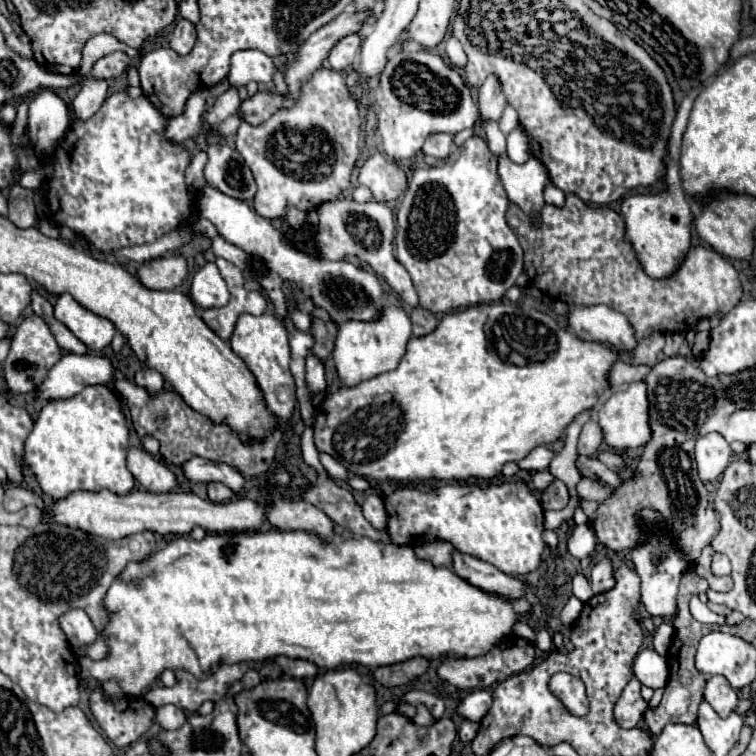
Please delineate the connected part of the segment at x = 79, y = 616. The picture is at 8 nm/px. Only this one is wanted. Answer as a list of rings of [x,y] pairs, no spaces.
[[[68,610],[60,618],[60,628],[66,634],[66,640],[70,646],[82,646],[82,644],[92,644],[98,638],[98,632],[90,618],[86,616],[84,610]]]

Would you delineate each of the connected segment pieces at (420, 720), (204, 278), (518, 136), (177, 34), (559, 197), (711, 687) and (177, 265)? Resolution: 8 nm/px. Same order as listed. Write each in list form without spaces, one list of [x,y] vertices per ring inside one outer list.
[[[418,706],[416,716],[414,716],[414,724],[418,726],[432,726],[436,722],[436,718],[426,710],[426,706]]]
[[[204,264],[192,280],[190,286],[192,302],[198,308],[220,308],[230,300],[230,292],[226,288],[224,278],[220,276],[216,264]]]
[[[514,128],[508,134],[508,158],[516,164],[524,164],[530,158],[530,138],[522,128]]]
[[[180,20],[172,34],[170,34],[170,48],[174,48],[178,54],[188,54],[194,48],[196,42],[196,28],[188,20]]]
[[[548,184],[548,186],[546,186],[546,190],[544,190],[544,200],[546,200],[548,204],[562,208],[562,206],[564,206],[564,198],[566,198],[566,194],[564,194],[562,190],[558,190],[554,184]]]
[[[710,676],[706,682],[706,690],[704,690],[704,700],[722,716],[726,718],[730,712],[734,712],[736,708],[736,692],[730,686],[730,682],[726,682],[726,678],[722,676]]]
[[[168,256],[158,258],[144,264],[138,270],[138,278],[144,286],[152,290],[174,290],[182,284],[188,274],[188,264],[184,256]]]

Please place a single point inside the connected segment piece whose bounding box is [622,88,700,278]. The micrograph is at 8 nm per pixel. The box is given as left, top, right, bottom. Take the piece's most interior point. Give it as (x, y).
(659, 225)

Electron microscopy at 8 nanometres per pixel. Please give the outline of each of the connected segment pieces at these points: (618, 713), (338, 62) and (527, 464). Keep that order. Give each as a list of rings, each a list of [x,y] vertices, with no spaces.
[[[632,680],[620,694],[620,698],[614,706],[614,720],[618,726],[622,726],[622,728],[638,726],[642,714],[648,708],[644,698],[640,696],[640,688],[642,688],[642,684],[638,680]]]
[[[350,34],[346,38],[342,38],[330,52],[328,62],[334,70],[346,70],[348,66],[354,64],[356,54],[360,52],[360,36],[358,34]]]
[[[538,446],[534,448],[524,460],[518,462],[518,466],[522,470],[530,470],[530,472],[542,472],[550,466],[550,460],[556,456],[556,452],[552,450],[552,446]]]

